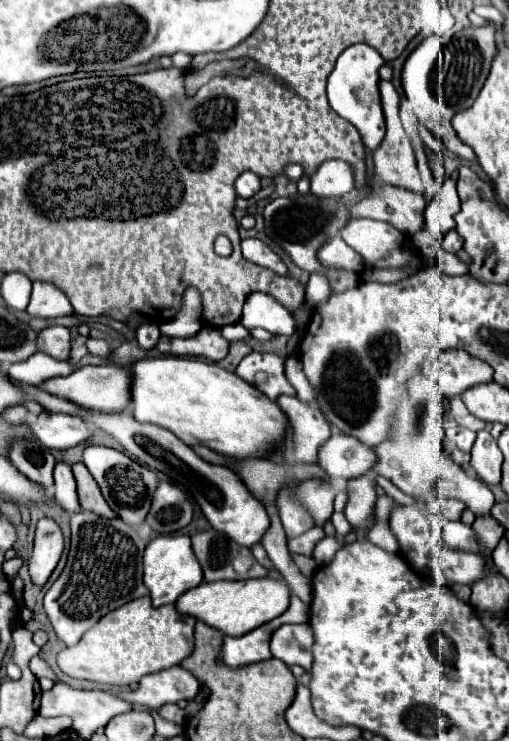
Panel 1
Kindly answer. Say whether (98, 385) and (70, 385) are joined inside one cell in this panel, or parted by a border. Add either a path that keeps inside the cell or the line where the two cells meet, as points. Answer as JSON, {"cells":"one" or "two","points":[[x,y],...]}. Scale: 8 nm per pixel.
{"cells":"one","points":[[84,385]]}

